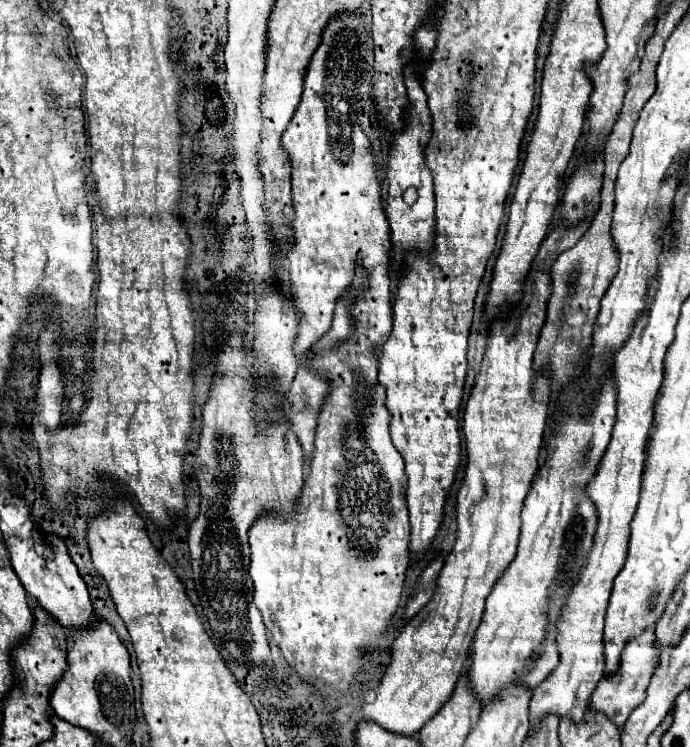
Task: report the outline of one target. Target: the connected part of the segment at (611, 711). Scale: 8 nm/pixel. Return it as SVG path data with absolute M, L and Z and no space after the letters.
M649 626L637 638L629 638L629 642L625 644L625 650L621 652L621 662L619 662L617 672L613 676L603 676L601 682L597 684L597 688L591 696L591 708L607 714L623 730L631 710L645 700L645 692L647 692L651 676L657 668L657 662L659 662L659 658L657 658L655 626Z

